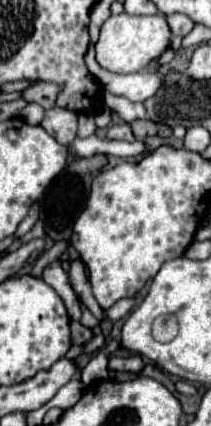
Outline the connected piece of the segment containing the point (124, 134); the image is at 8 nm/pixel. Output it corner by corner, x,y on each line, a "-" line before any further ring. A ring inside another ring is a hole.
116,123
116,125
108,127
106,139
110,139
110,141
112,139
118,139
118,141
136,141
136,137
134,137
134,133
132,133
128,123

